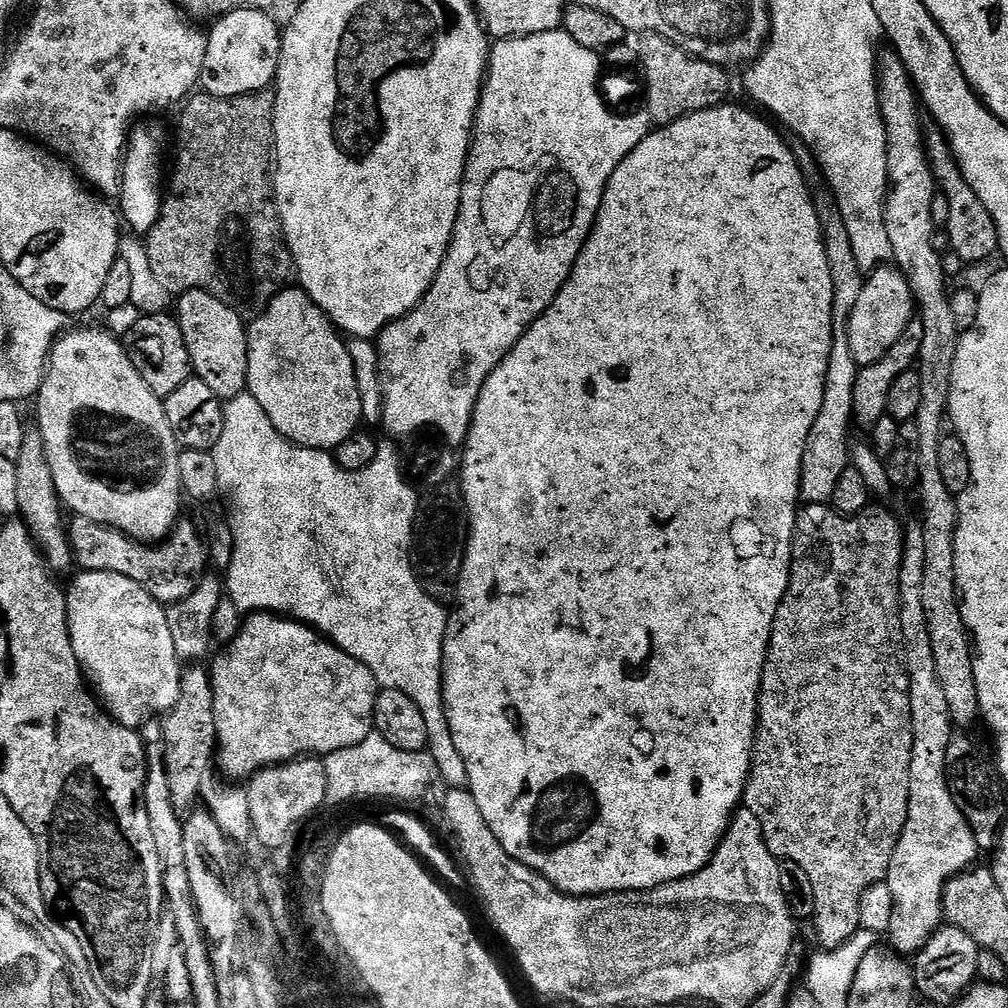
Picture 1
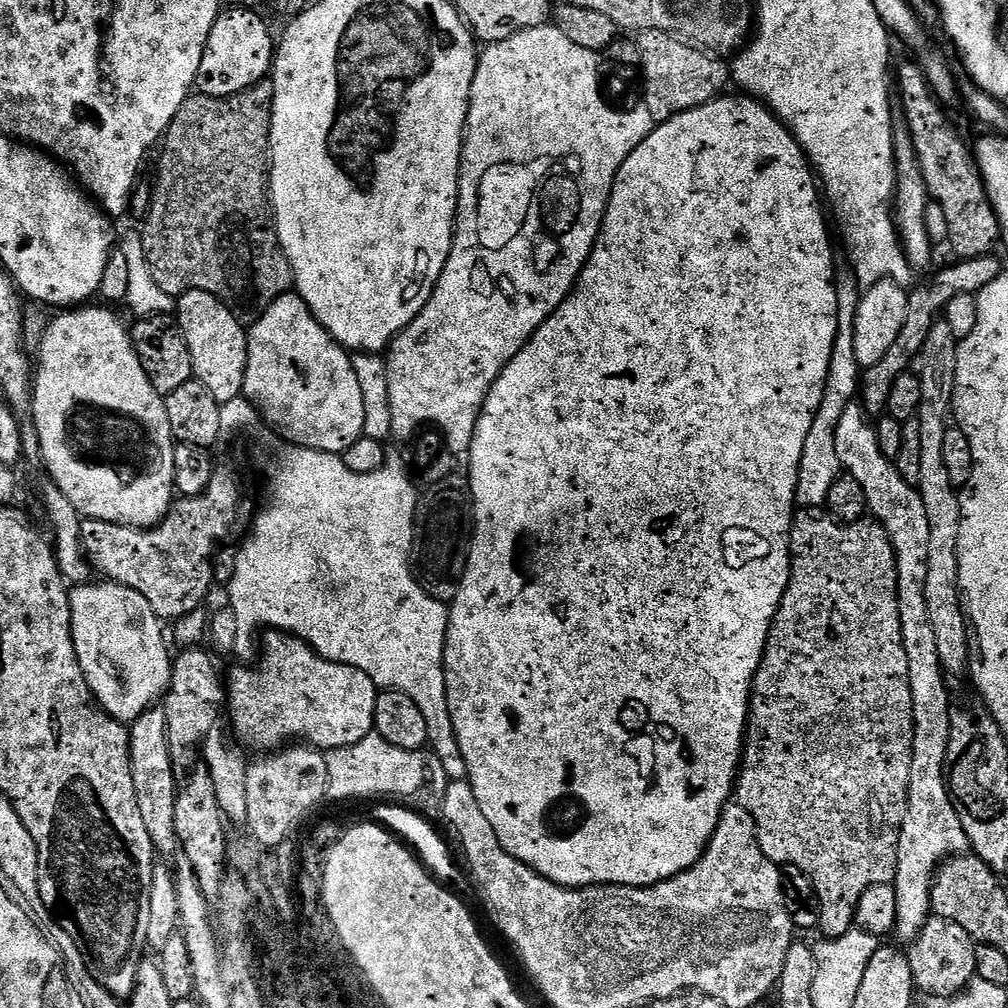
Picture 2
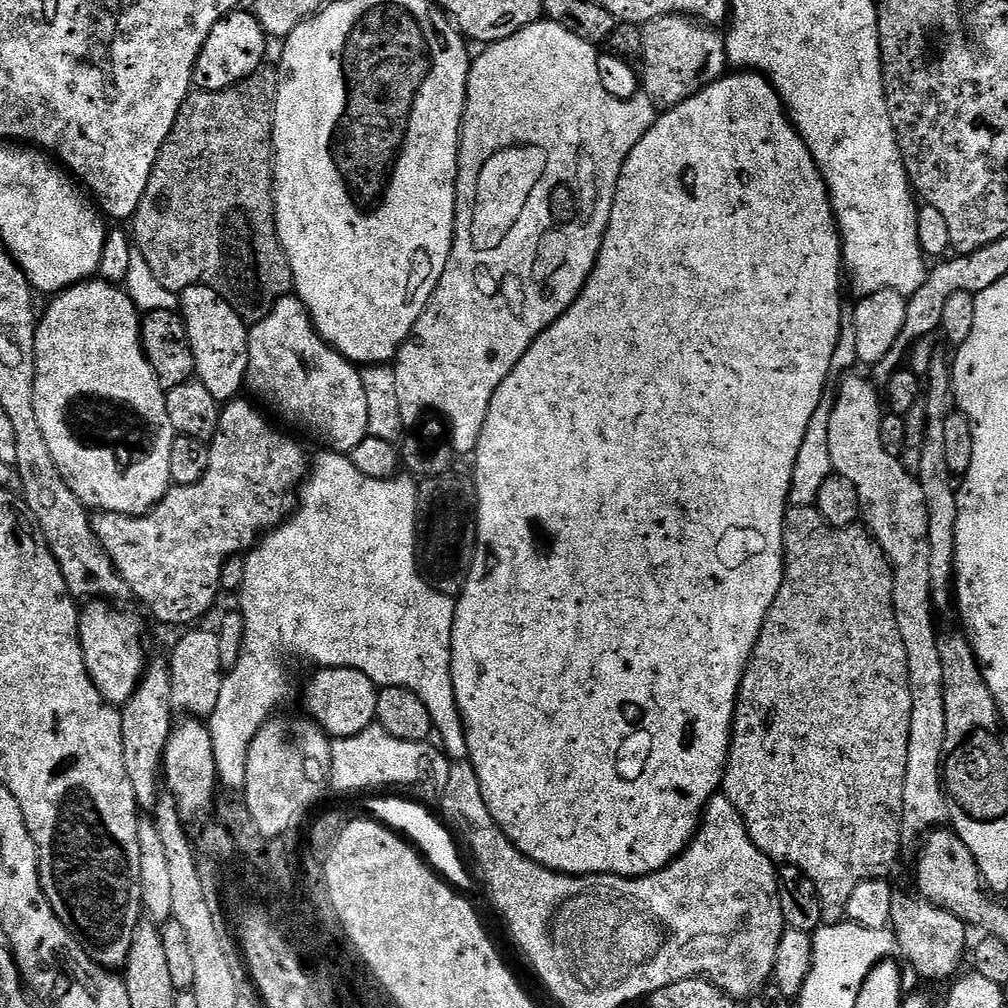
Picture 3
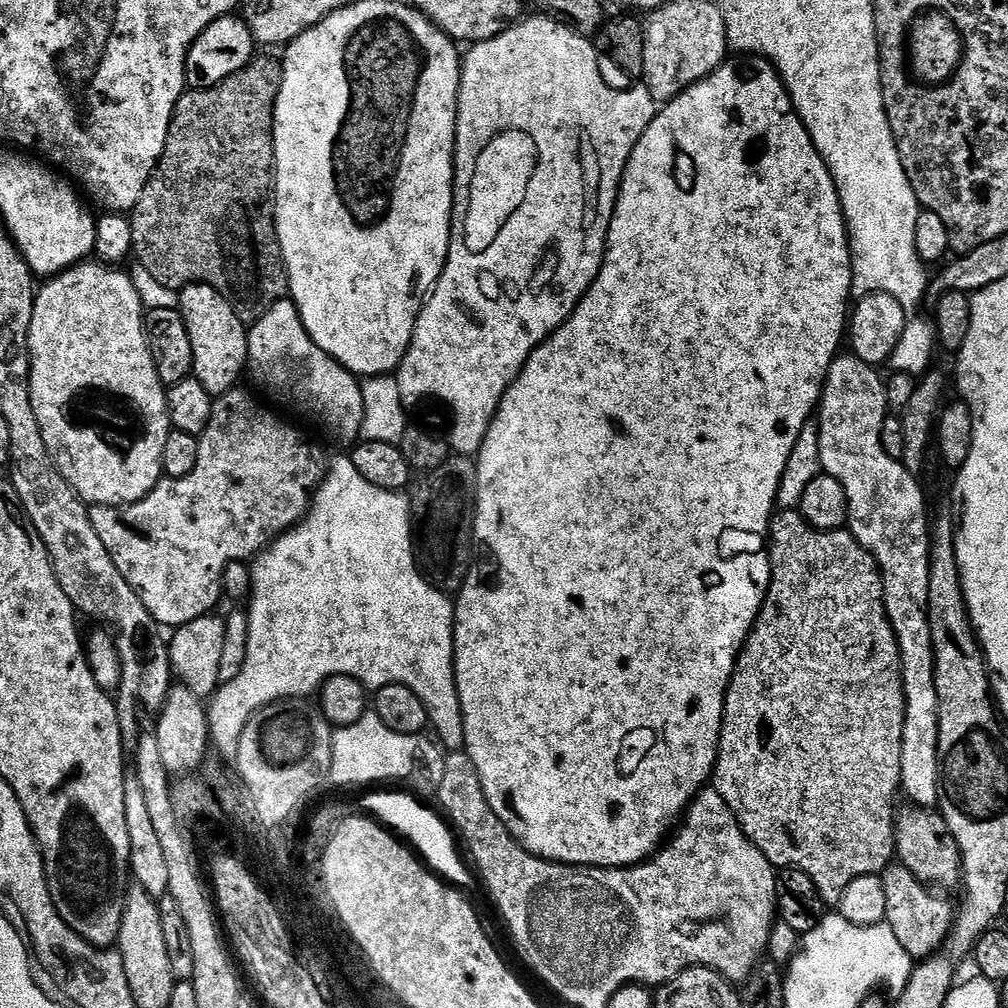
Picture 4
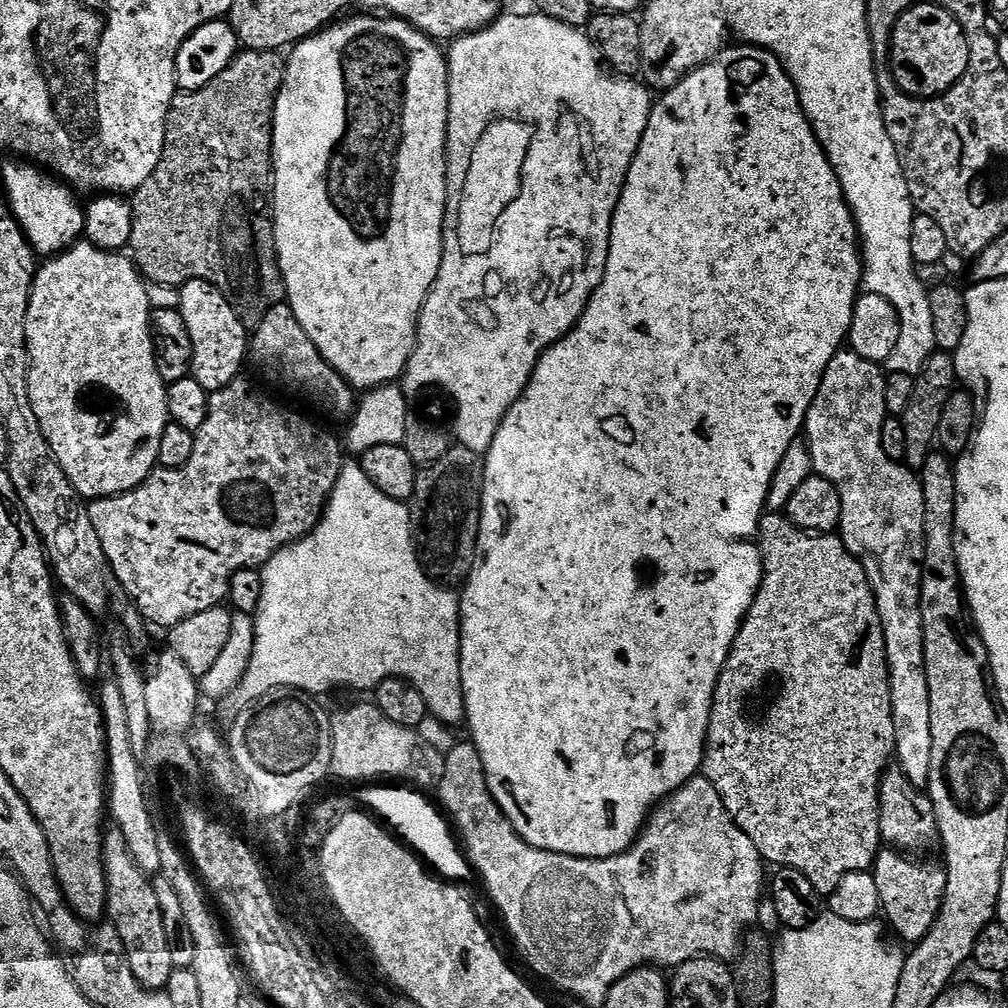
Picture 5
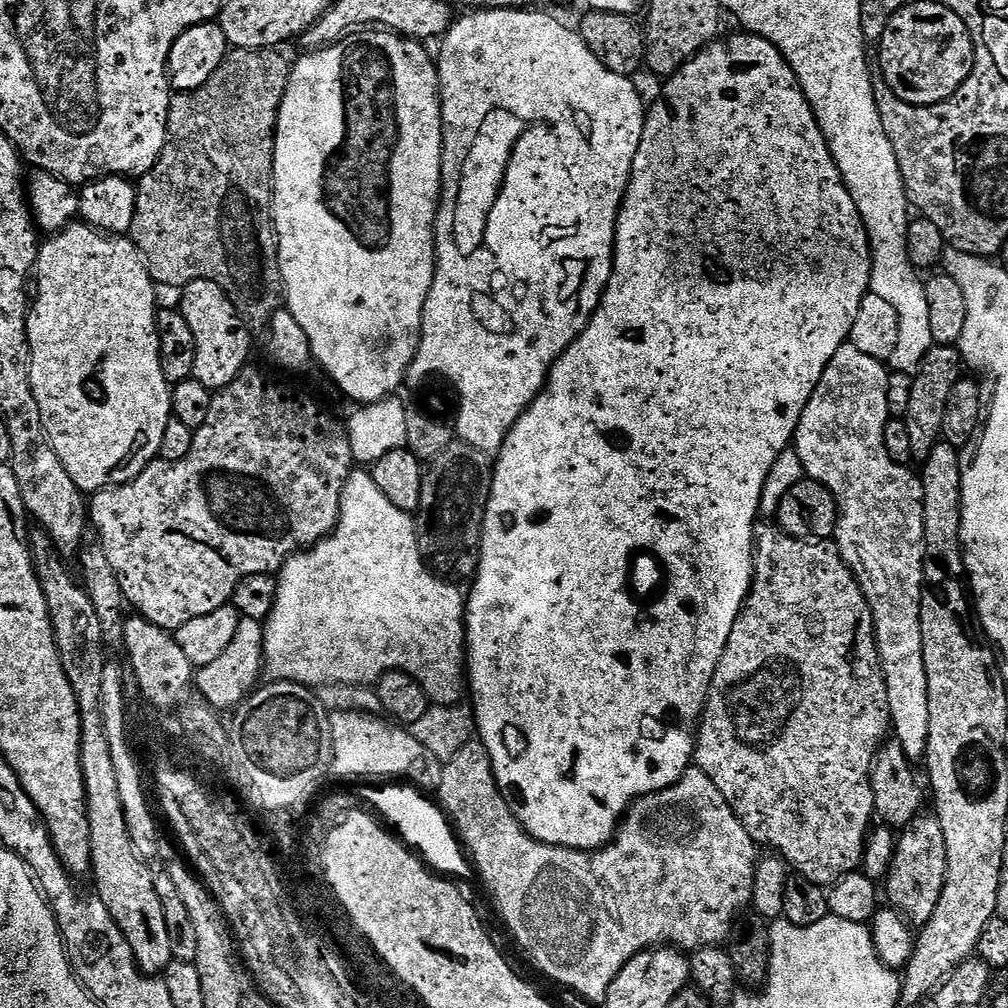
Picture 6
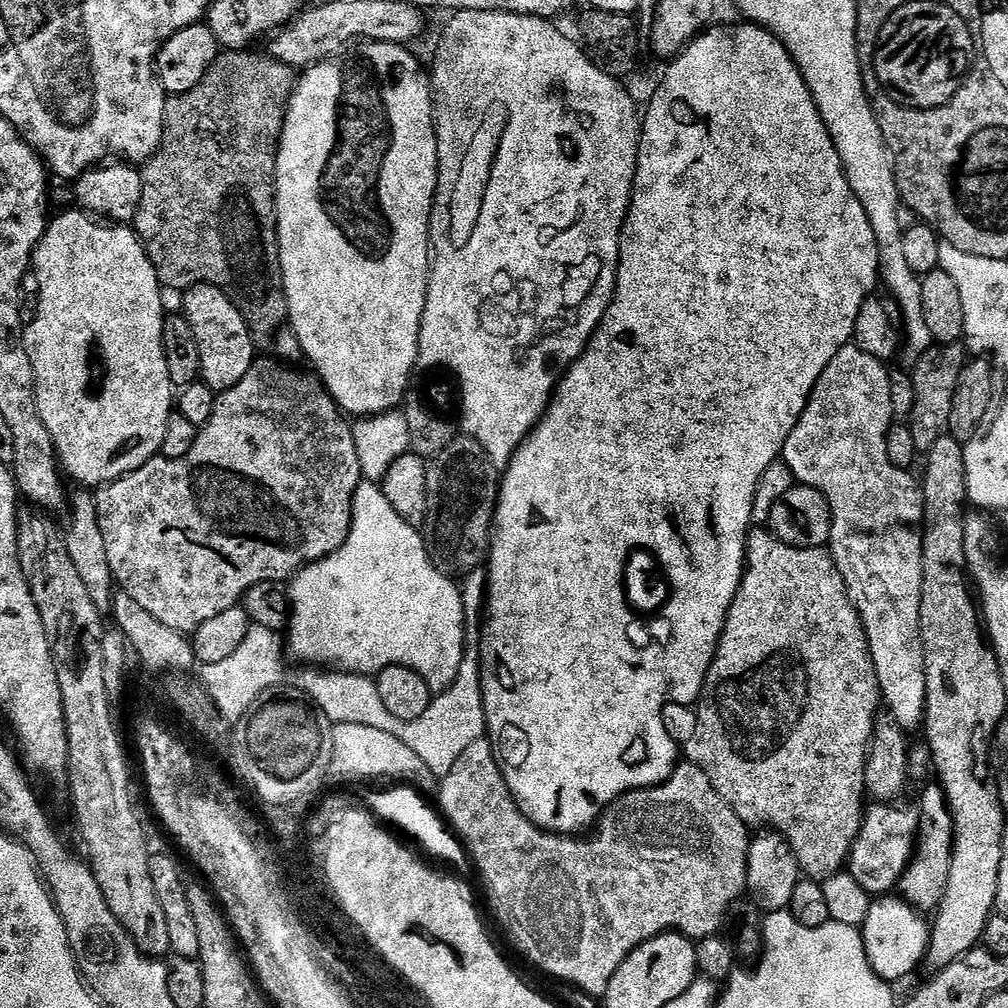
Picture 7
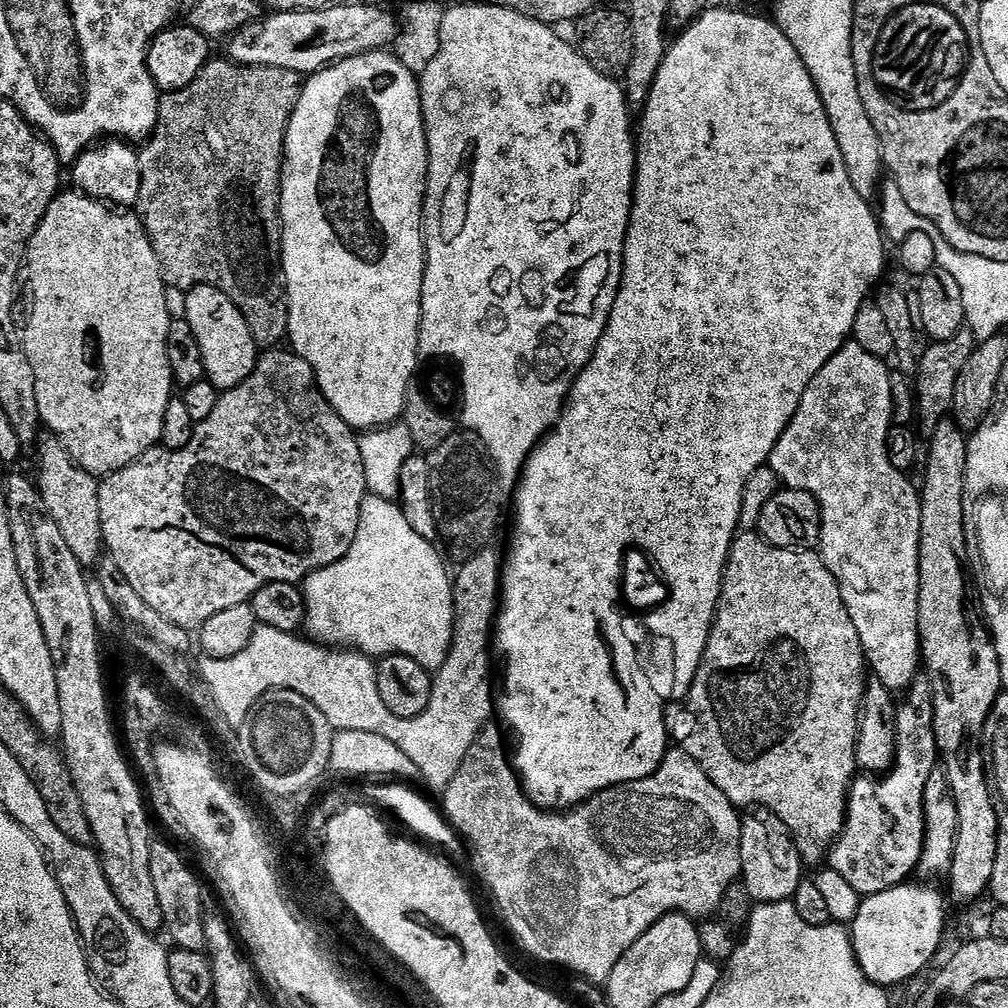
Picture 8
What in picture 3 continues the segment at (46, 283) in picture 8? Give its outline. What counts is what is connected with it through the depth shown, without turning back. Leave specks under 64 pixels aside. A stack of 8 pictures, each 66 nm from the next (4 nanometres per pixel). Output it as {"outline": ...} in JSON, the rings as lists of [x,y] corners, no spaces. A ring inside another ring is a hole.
{"outline":[[[93,278],[82,284],[75,284],[64,292],[55,293],[51,297],[48,309],[43,309],[36,326],[36,373],[34,374],[34,414],[38,414],[38,426],[46,437],[46,446],[50,446],[50,458],[54,458],[54,466],[62,474],[66,486],[74,490],[85,508],[127,516],[144,516],[162,499],[168,489],[173,487],[170,478],[170,446],[174,446],[178,433],[170,422],[170,414],[166,414],[166,390],[158,382],[150,362],[144,357],[144,346],[140,343],[141,313],[128,297],[123,287],[107,284],[106,281]]]}

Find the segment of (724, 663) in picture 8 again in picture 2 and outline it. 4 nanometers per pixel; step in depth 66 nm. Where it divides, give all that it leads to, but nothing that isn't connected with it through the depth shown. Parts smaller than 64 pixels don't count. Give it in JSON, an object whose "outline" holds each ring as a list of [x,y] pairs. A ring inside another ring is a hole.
{"outline":[[[800,510],[795,513],[792,521],[792,573],[790,582],[786,586],[786,594],[776,611],[776,619],[768,631],[768,641],[762,662],[756,671],[756,677],[752,683],[752,701],[748,704],[748,727],[744,733],[744,750],[740,757],[740,771],[736,777],[736,786],[734,789],[735,803],[741,804],[746,810],[750,810],[750,818],[754,818],[756,823],[756,837],[762,846],[762,854],[770,858],[775,864],[798,866],[810,882],[814,882],[814,890],[818,894],[820,903],[820,926],[819,931],[825,932],[825,937],[831,938],[841,936],[847,932],[853,931],[856,923],[856,907],[859,899],[866,890],[875,884],[896,883],[896,871],[898,870],[898,842],[902,834],[902,826],[906,818],[908,809],[908,791],[910,790],[910,770],[912,769],[912,747],[914,746],[914,702],[912,701],[912,691],[910,690],[910,666],[906,662],[906,646],[902,646],[902,618],[900,617],[900,591],[898,590],[898,566],[896,565],[896,555],[892,549],[890,538],[886,530],[879,522],[873,522],[865,518],[857,520],[855,524],[841,524],[839,520],[828,514],[821,514],[816,510]]]}

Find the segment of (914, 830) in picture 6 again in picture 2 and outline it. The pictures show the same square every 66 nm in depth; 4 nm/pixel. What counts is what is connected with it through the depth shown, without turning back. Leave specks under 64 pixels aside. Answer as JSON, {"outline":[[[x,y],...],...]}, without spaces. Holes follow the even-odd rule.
{"outline":[[[933,915],[924,923],[916,939],[906,948],[915,987],[928,996],[957,996],[976,974],[976,945],[976,941],[970,934],[966,934],[966,930],[962,930],[962,926],[958,926],[958,922],[950,922]]]}

